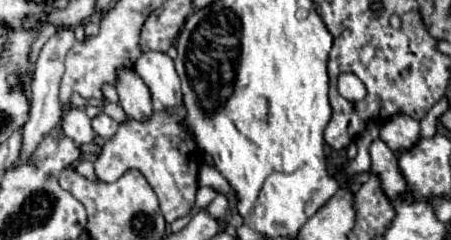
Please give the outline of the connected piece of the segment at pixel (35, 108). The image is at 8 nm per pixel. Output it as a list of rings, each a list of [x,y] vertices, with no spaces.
[[[63,28],[57,30],[41,48],[39,58],[35,62],[35,72],[33,72],[33,82],[31,82],[31,112],[29,112],[29,120],[23,126],[23,142],[21,142],[21,150],[19,150],[19,160],[23,164],[29,162],[31,154],[35,152],[35,148],[43,142],[43,138],[47,134],[53,134],[63,118],[63,106],[59,102],[59,84],[65,72],[65,56],[71,50],[71,46],[75,44],[75,32],[73,28]]]

